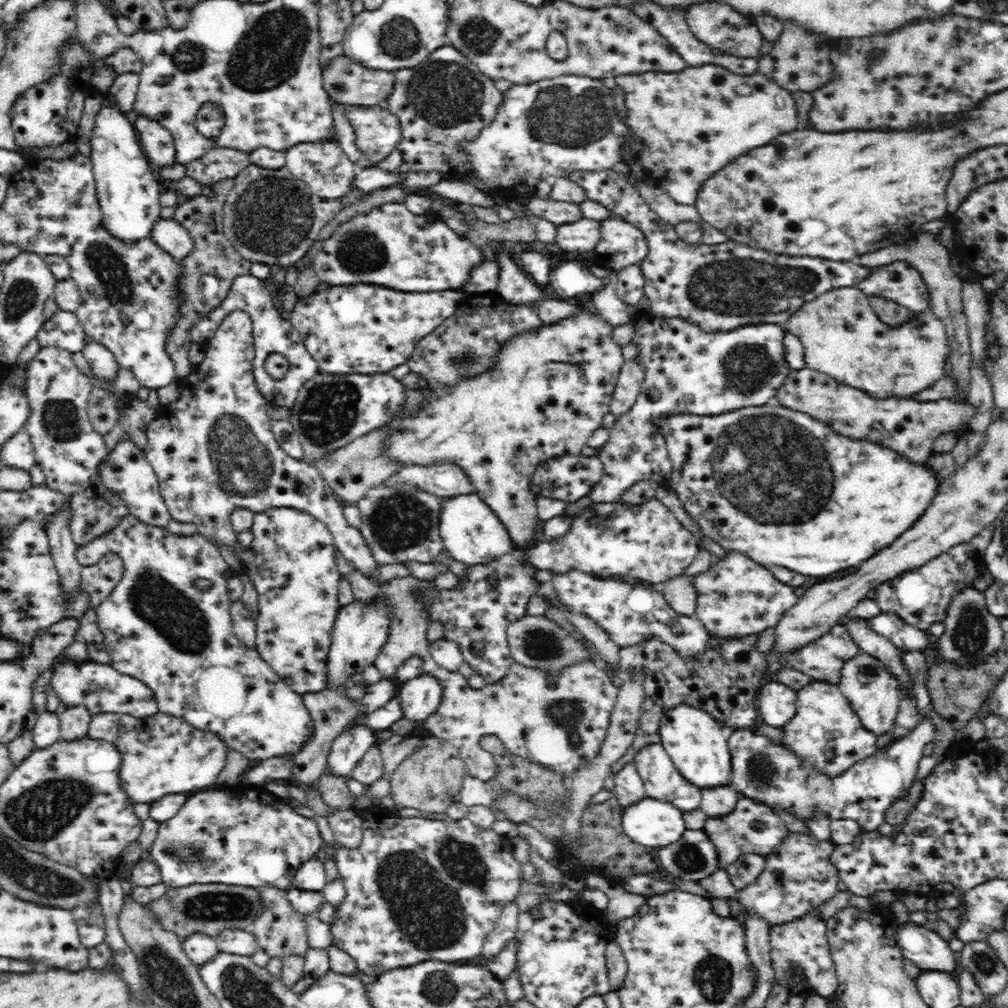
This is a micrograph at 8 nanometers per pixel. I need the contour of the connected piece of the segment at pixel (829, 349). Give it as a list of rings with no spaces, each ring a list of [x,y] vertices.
[[[846,287],[821,294],[780,326],[783,329],[790,327],[800,339],[804,367],[828,374],[836,382],[864,391],[875,400],[914,399],[918,394],[932,389],[946,375],[944,367],[950,354],[946,327],[929,308],[916,314],[908,325],[889,328],[871,308],[869,297],[865,297],[856,287]]]

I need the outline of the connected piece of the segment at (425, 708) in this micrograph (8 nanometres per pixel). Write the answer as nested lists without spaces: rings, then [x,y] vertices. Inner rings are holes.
[[[422,675],[397,687],[396,699],[401,710],[400,719],[412,727],[422,725],[436,712],[441,686],[431,676]]]

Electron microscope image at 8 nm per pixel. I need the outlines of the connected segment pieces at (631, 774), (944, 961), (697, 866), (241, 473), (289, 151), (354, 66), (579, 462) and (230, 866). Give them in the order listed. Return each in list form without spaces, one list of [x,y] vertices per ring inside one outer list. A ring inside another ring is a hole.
[[[636,761],[624,762],[624,766],[614,775],[614,782],[613,793],[622,807],[646,795],[644,779]]]
[[[910,922],[899,926],[896,939],[905,958],[912,960],[922,971],[940,971],[956,977],[961,966],[954,942]]]
[[[685,830],[677,842],[660,847],[655,862],[671,878],[695,882],[718,866],[716,851],[702,830]]]
[[[232,311],[232,312],[229,312],[229,313],[228,313],[228,314],[227,314],[227,315],[226,315],[226,316],[225,316],[225,317],[224,317],[224,320],[223,320],[223,321],[222,321],[222,322],[221,322],[221,323],[220,323],[220,326],[218,326],[218,328],[217,328],[217,329],[216,329],[216,332],[215,332],[215,333],[214,333],[214,334],[213,334],[213,337],[212,337],[212,338],[211,338],[211,339],[209,339],[209,341],[208,341],[208,342],[207,342],[207,343],[206,343],[206,344],[205,344],[205,346],[204,346],[204,347],[203,347],[203,351],[204,351],[204,354],[203,354],[203,356],[204,356],[204,360],[202,360],[202,362],[200,362],[200,364],[197,364],[197,366],[198,366],[198,370],[196,370],[196,374],[194,374],[194,376],[196,376],[196,384],[190,384],[190,386],[186,386],[186,388],[182,388],[182,392],[181,392],[181,394],[180,394],[180,398],[178,398],[178,399],[177,399],[177,400],[176,400],[176,401],[175,401],[175,402],[174,402],[174,403],[170,403],[170,404],[168,404],[168,405],[164,405],[164,406],[162,406],[162,407],[161,407],[161,409],[160,409],[160,410],[159,410],[159,411],[158,411],[158,412],[157,412],[157,413],[156,413],[156,416],[155,416],[155,418],[154,418],[154,419],[153,419],[153,420],[152,420],[152,421],[151,421],[151,422],[150,422],[150,423],[149,423],[149,424],[148,424],[148,426],[147,426],[147,429],[146,429],[146,434],[145,434],[145,436],[146,436],[146,445],[145,445],[145,447],[144,447],[144,448],[143,448],[143,450],[142,450],[142,453],[143,453],[143,455],[144,455],[144,456],[145,456],[145,457],[146,457],[146,460],[147,460],[147,461],[148,461],[148,464],[149,464],[149,465],[150,465],[150,466],[151,466],[151,467],[152,467],[152,468],[153,468],[153,469],[154,469],[154,470],[155,470],[155,471],[156,471],[156,474],[157,474],[157,475],[158,475],[158,478],[159,478],[159,481],[160,481],[160,487],[162,487],[162,490],[163,490],[163,496],[164,496],[164,499],[165,499],[165,502],[166,502],[166,503],[167,503],[167,506],[168,506],[168,507],[169,507],[169,510],[170,510],[170,513],[171,513],[171,518],[172,518],[172,519],[174,519],[174,520],[178,520],[178,522],[183,522],[183,523],[194,523],[194,524],[198,524],[198,527],[199,527],[199,531],[198,531],[198,534],[200,534],[200,535],[204,535],[204,537],[206,537],[206,538],[208,538],[208,540],[210,540],[210,542],[214,542],[214,544],[215,544],[215,542],[216,542],[216,541],[226,541],[226,543],[232,543],[232,545],[236,545],[236,547],[238,547],[238,549],[240,549],[240,550],[242,550],[242,547],[240,547],[240,546],[237,546],[237,544],[235,544],[235,541],[234,541],[234,540],[233,540],[233,533],[232,533],[232,530],[231,530],[231,529],[230,529],[230,526],[229,526],[229,516],[230,516],[230,515],[231,515],[231,514],[232,514],[232,512],[235,512],[235,511],[236,511],[236,510],[237,510],[237,509],[238,509],[238,508],[248,508],[248,509],[249,509],[249,510],[252,510],[252,511],[253,511],[253,512],[254,512],[254,513],[255,513],[255,514],[256,514],[256,513],[260,513],[260,512],[264,512],[264,510],[271,510],[271,509],[295,509],[295,510],[300,510],[300,511],[303,511],[303,512],[306,512],[306,513],[308,513],[308,514],[310,514],[310,515],[312,515],[312,516],[313,516],[313,517],[314,517],[314,518],[317,518],[317,519],[318,519],[318,520],[320,520],[320,521],[322,521],[322,522],[324,522],[324,523],[326,523],[326,526],[327,526],[327,527],[328,527],[328,528],[329,528],[329,531],[330,531],[330,532],[331,532],[331,533],[332,533],[332,536],[333,536],[333,537],[334,537],[334,542],[335,542],[335,543],[336,543],[336,549],[338,549],[338,550],[339,550],[339,551],[340,551],[340,554],[341,554],[341,556],[343,556],[343,557],[344,557],[344,558],[347,558],[347,559],[348,559],[348,560],[350,560],[350,561],[352,561],[352,562],[354,562],[354,564],[356,564],[356,565],[358,565],[358,567],[360,567],[360,572],[362,572],[362,571],[364,571],[364,573],[369,573],[369,572],[370,572],[370,571],[373,571],[373,568],[374,568],[374,565],[375,565],[375,564],[376,564],[376,562],[375,562],[375,558],[374,558],[374,555],[373,555],[373,554],[372,554],[372,549],[370,549],[370,545],[368,545],[368,543],[366,543],[366,539],[364,539],[364,537],[363,537],[363,536],[362,536],[362,533],[361,533],[361,532],[360,532],[360,531],[359,531],[359,529],[357,529],[357,528],[354,528],[354,527],[352,527],[352,525],[350,525],[350,523],[348,523],[348,521],[347,521],[347,520],[346,520],[346,516],[344,516],[344,508],[343,508],[343,506],[342,506],[342,505],[343,505],[343,502],[342,502],[342,501],[341,501],[341,500],[339,500],[339,499],[338,499],[338,497],[337,497],[337,496],[336,496],[336,495],[335,495],[335,493],[334,493],[334,492],[333,492],[333,490],[332,490],[332,489],[331,489],[331,488],[330,488],[330,487],[329,487],[329,486],[328,486],[328,485],[327,485],[327,484],[326,484],[326,481],[325,481],[325,480],[324,480],[324,479],[323,479],[323,478],[322,478],[322,475],[321,475],[321,474],[320,474],[320,473],[319,473],[319,470],[318,470],[318,469],[317,469],[317,468],[316,468],[316,467],[314,467],[314,466],[312,466],[312,465],[310,465],[310,464],[309,464],[309,462],[308,462],[308,461],[307,461],[307,460],[303,460],[303,459],[300,459],[300,458],[292,458],[292,457],[291,457],[291,456],[290,456],[290,455],[288,455],[288,453],[287,453],[287,452],[284,452],[284,451],[283,451],[283,450],[282,450],[282,449],[281,449],[281,448],[280,448],[280,447],[279,447],[279,445],[278,445],[278,444],[277,444],[277,441],[276,441],[276,440],[275,440],[275,437],[274,437],[274,435],[272,435],[272,431],[270,431],[270,422],[271,422],[271,421],[270,421],[270,418],[269,418],[269,417],[268,417],[268,414],[267,414],[267,413],[266,413],[266,411],[267,411],[267,408],[268,408],[268,402],[267,402],[267,401],[266,401],[266,400],[265,400],[265,399],[264,399],[264,398],[263,398],[263,397],[262,397],[262,395],[260,395],[260,392],[259,392],[259,391],[258,391],[258,388],[257,388],[257,385],[256,385],[256,381],[255,381],[255,379],[254,379],[254,376],[253,376],[253,358],[254,358],[254,351],[253,351],[253,326],[252,326],[252,325],[251,325],[251,320],[250,320],[250,317],[249,317],[249,316],[248,316],[248,314],[246,314],[246,313],[245,313],[245,312],[242,312],[242,311]]]
[[[337,139],[296,143],[283,151],[285,167],[296,178],[304,181],[314,194],[324,198],[342,196],[348,189],[351,189],[353,186],[349,184],[349,178],[361,169],[360,164],[348,159],[346,152],[344,152]]]
[[[344,52],[320,63],[319,67],[324,90],[336,104],[383,104],[394,82],[393,71],[370,68]]]
[[[566,455],[545,462],[532,478],[538,496],[574,503],[586,497],[604,475],[603,462],[595,455]]]
[[[263,786],[210,788],[189,794],[186,802],[170,820],[159,823],[156,840],[144,858],[156,867],[161,884],[168,889],[224,884],[257,890],[260,886],[274,884],[289,890],[294,874],[303,862],[314,859],[322,845],[323,840],[315,821],[296,813],[289,804]]]

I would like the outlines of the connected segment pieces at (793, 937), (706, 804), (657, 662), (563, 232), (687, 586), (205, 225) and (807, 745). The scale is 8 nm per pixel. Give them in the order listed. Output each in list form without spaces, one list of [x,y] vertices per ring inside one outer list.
[[[820,907],[808,914],[789,920],[772,923],[767,930],[770,945],[773,982],[788,992],[816,994],[822,998],[836,994],[839,979],[828,942],[827,925]]]
[[[720,783],[702,787],[700,808],[707,816],[720,816],[730,812],[739,801],[740,794],[731,785]]]
[[[710,632],[706,647],[690,655],[683,655],[667,643],[649,641],[636,648],[620,649],[620,661],[625,672],[638,665],[646,669],[646,696],[650,696],[653,702],[663,709],[685,702],[712,713],[726,729],[750,729],[762,723],[760,690],[773,680],[772,675],[768,674],[768,670],[771,670],[771,656],[759,646],[762,636],[762,633],[716,635]]]
[[[584,217],[579,218],[576,222],[556,225],[551,252],[581,252],[587,255],[598,237],[597,221]]]
[[[680,575],[671,578],[660,584],[658,588],[676,611],[694,614],[694,608],[698,604],[698,591],[696,591],[694,575]]]
[[[223,178],[211,186],[204,194],[185,198],[174,206],[173,219],[191,236],[191,251],[182,258],[174,258],[179,273],[173,280],[173,321],[164,335],[164,350],[175,364],[177,378],[182,379],[190,372],[189,340],[187,326],[195,321],[197,314],[218,306],[226,296],[232,279],[249,272],[250,261],[246,260],[224,234],[223,206],[229,191],[234,186],[233,178]]]
[[[810,681],[797,691],[798,710],[794,720],[784,731],[784,741],[796,749],[802,757],[816,763],[824,772],[837,775],[849,766],[870,758],[878,748],[876,736],[870,734],[853,711],[839,685],[829,682]]]

